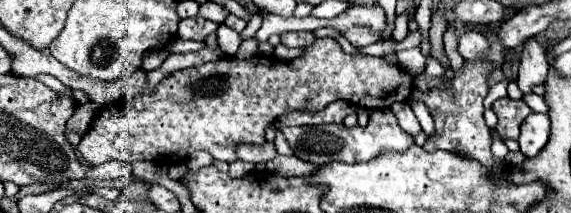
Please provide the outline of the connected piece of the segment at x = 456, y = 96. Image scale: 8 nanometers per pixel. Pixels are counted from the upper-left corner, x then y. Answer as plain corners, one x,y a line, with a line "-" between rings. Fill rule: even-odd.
494,41
494,43
490,43
490,53
486,55
486,59
482,63
464,63
462,71
454,73
454,83
450,83
450,89
448,87
433,89
428,94
422,93
418,89
412,91
412,95
408,97
408,103
422,101
430,109
430,115
434,117
434,125
436,125
434,135
430,135
428,141
422,145
424,151
442,149
442,151
452,151
452,153
466,153
466,155
478,159
486,167
496,167
502,163
500,159
496,159
490,153
490,143
492,143
490,127
484,123
484,117
482,117
482,113
484,113
482,101
488,93
486,81
492,73
492,67
502,63
502,57
504,57
504,47
498,41

